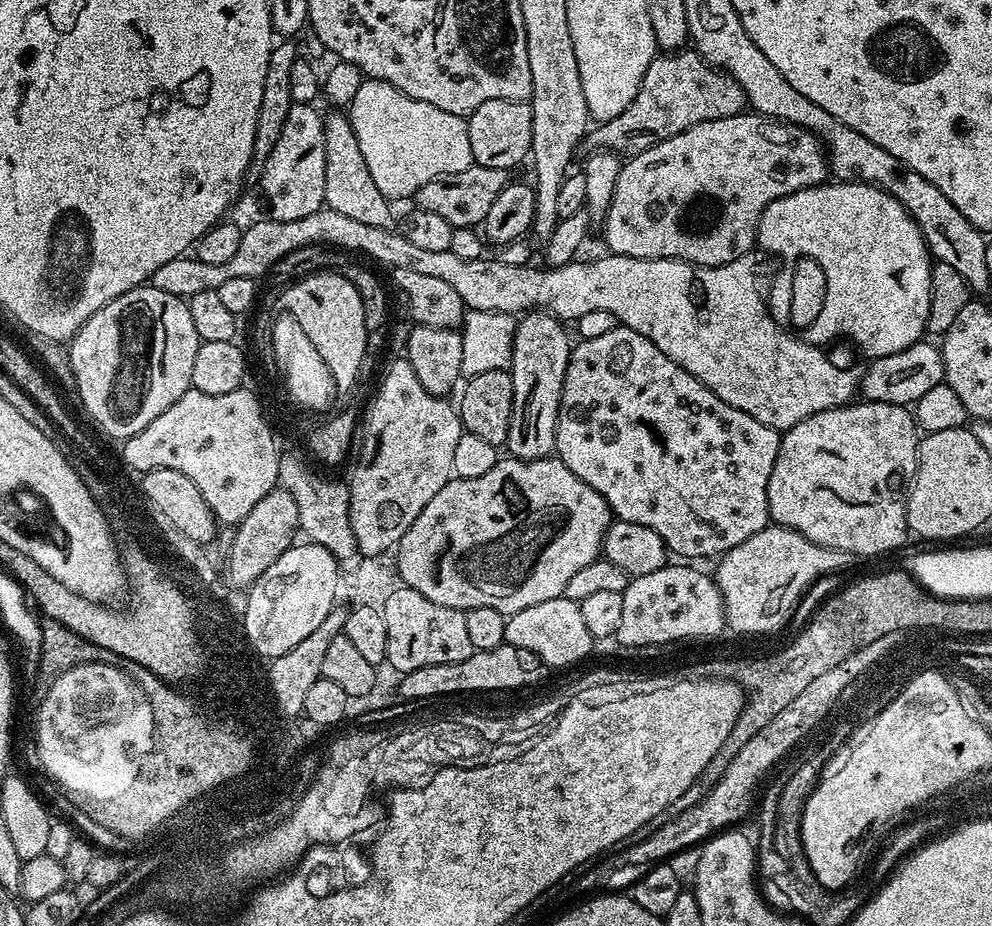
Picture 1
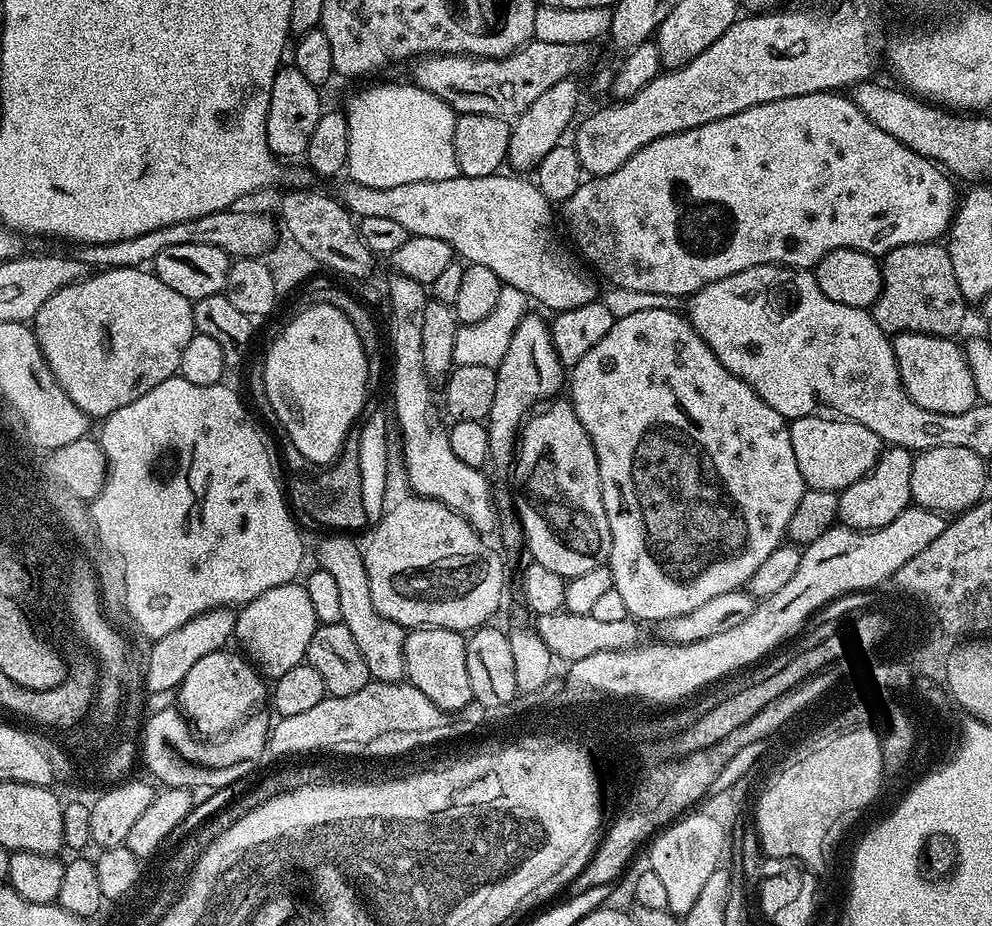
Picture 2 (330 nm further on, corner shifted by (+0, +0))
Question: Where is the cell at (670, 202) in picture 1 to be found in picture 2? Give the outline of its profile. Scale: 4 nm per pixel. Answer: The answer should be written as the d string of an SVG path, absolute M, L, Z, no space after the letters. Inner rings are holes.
M835 91L815 92L801 96L787 96L774 102L750 106L750 110L718 118L718 122L706 122L706 126L670 134L666 138L658 138L642 146L642 150L638 150L626 162L622 162L618 170L605 176L585 179L575 194L563 201L562 220L563 223L564 220L568 223L569 234L572 235L573 242L580 247L579 255L601 277L604 275L609 280L607 282L609 285L626 290L638 290L661 298L667 296L688 298L710 282L730 278L730 274L738 274L754 266L779 264L793 270L812 270L822 257L839 248L853 248L882 258L898 246L931 244L939 241L947 233L956 214L958 191L956 192L952 183L954 183L953 177L946 174L940 165L902 146L902 142L898 142L898 138L890 138L886 130L878 130L878 126L874 126L874 122L870 122L870 118L866 118L864 111L847 95L837 94Z

